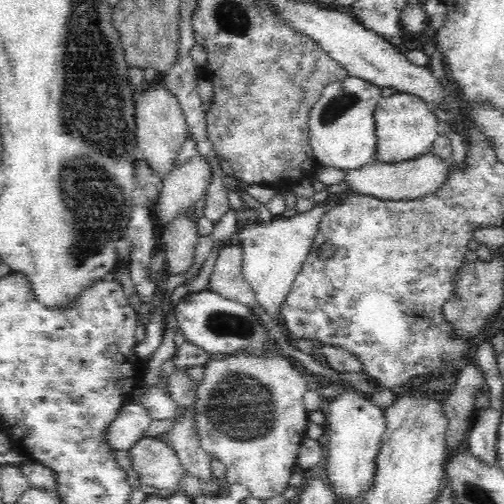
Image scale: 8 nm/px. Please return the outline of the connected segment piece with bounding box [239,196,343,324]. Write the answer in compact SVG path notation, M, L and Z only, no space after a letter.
M343 196L330 198L311 210L298 213L291 219L274 216L271 223L250 223L239 229L243 248L243 275L255 293L255 301L262 313L274 324L282 321L281 308L290 294L295 276L300 272L308 253L313 249L314 237L320 230L323 214L336 206Z

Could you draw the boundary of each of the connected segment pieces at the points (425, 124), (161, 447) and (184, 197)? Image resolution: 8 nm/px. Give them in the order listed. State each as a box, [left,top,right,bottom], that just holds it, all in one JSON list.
[[374,93,441,164],[129,437,188,494],[152,154,213,226]]

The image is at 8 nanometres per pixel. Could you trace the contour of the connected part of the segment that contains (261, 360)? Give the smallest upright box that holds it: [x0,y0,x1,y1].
[194,350,308,499]

